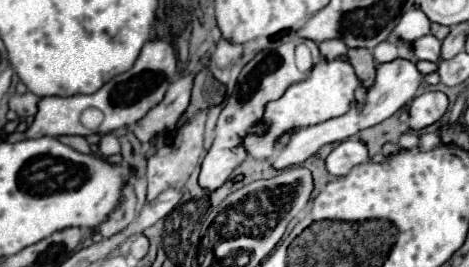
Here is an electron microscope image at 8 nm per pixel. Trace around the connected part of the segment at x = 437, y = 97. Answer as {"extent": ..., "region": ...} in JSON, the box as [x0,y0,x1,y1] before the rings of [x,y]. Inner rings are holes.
{"extent":[409,92,447,130],"region":[[[423,92],[409,104],[409,126],[421,130],[437,122],[447,110],[447,96],[443,92]]]}

